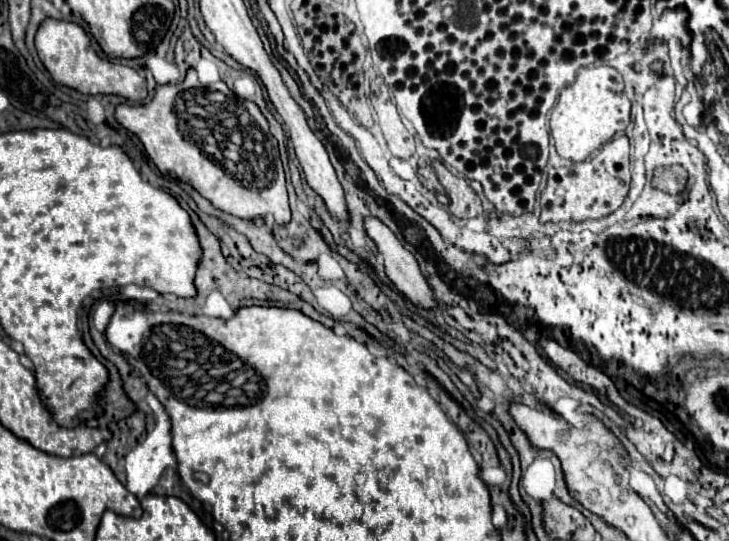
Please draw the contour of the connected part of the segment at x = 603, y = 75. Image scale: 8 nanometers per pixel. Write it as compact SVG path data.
M587 66L577 72L577 78L563 88L559 102L551 114L551 136L561 158L571 162L585 160L591 152L603 146L613 134L623 132L629 124L631 102L623 90L621 74L611 66Z

